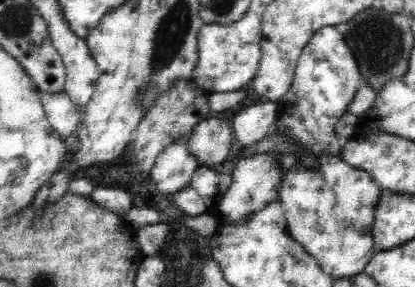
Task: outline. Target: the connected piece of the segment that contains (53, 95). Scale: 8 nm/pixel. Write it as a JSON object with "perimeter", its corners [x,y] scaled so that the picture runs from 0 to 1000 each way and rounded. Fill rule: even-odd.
{"perimeter":[[[154,314],[147,321],[96,321],[99,366],[108,387],[108,408],[118,415],[123,446],[142,474],[171,474],[186,460],[186,432],[198,418],[195,383],[181,369]]]}

